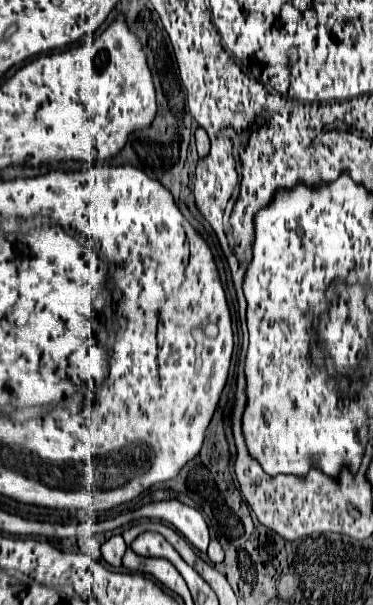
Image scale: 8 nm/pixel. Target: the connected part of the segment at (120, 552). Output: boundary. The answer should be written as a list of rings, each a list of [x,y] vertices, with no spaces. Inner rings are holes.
[[[112,536],[102,544],[102,558],[114,568],[122,568],[122,556],[126,554],[126,548],[128,546],[122,536]]]

